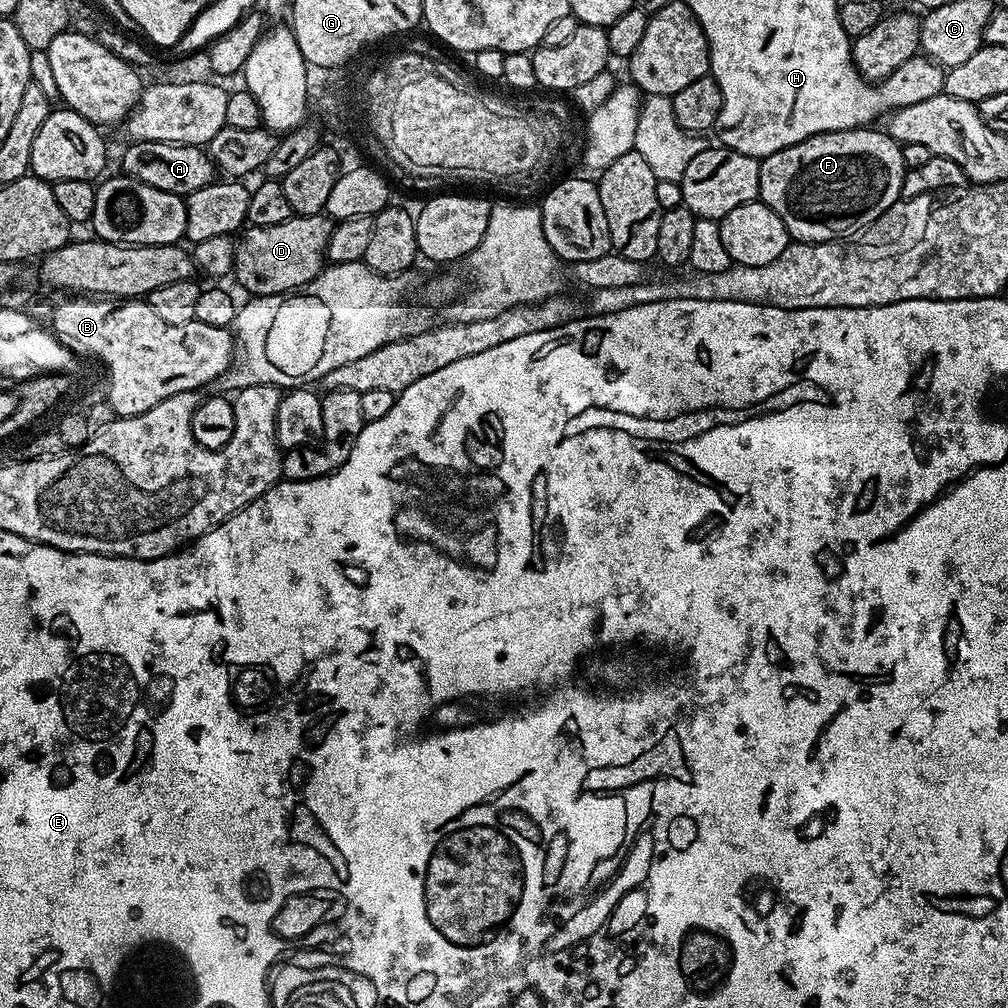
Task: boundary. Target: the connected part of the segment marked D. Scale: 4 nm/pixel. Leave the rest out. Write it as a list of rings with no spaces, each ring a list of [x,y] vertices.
[[[294,214],[286,222],[278,222],[278,226],[245,227],[236,245],[234,280],[256,298],[283,296],[303,288],[325,267],[333,227],[333,221],[324,214]]]

